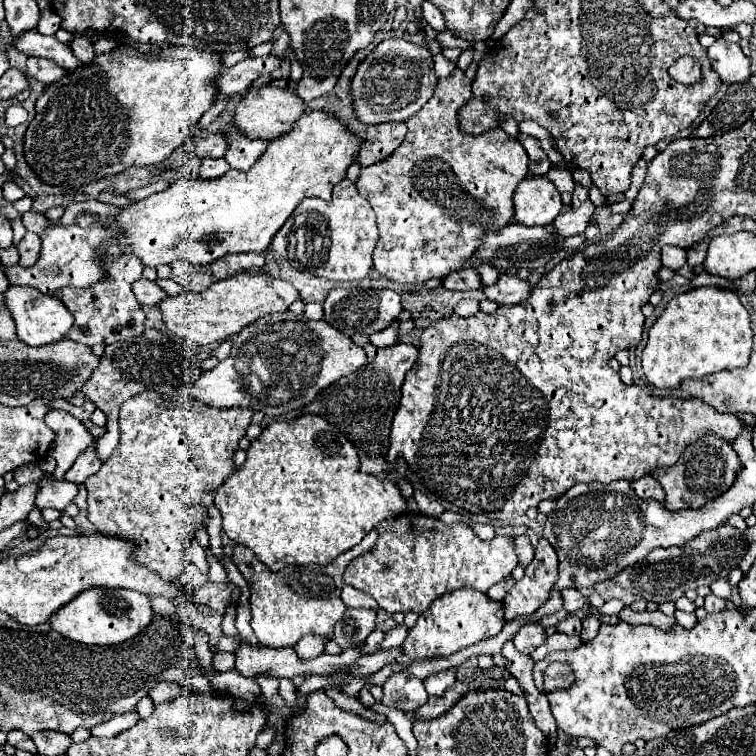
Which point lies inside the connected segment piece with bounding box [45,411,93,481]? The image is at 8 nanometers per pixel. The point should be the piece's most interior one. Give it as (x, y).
(72, 437)

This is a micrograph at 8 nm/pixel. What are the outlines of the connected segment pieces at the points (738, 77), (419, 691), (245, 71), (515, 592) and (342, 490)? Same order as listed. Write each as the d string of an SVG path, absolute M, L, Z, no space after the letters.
M717 39L709 49L709 61L725 83L745 83L751 77L751 59L737 43Z
M407 671L401 673L393 673L385 685L383 685L383 703L387 707L395 707L401 709L405 713L415 711L417 707L421 707L427 699L427 691L423 687L423 681L413 677Z
M269 55L269 57L253 57L253 59L245 59L229 69L225 69L225 73L219 75L217 85L219 85L219 93L221 95L237 95L243 93L253 79L261 77L261 75L269 75L275 69L279 69L283 65L281 57Z
M539 539L533 561L525 567L525 575L505 595L505 619L535 613L547 599L557 581L557 555L547 539Z
M303 415L303 417L291 419L291 421L275 421L275 423L267 425L257 439L251 441L251 445L247 449L247 459L241 465L241 469L237 469L229 479L225 479L223 485L215 491L215 505L223 515L223 531L229 535L229 539L233 539L235 543L241 543L245 547L251 547L255 551L257 559L263 561L271 571L281 571L287 565L309 565L309 563L317 563L321 566L329 565L335 557L349 551L351 547L355 547L377 523L391 519L391 517L399 517L405 509L405 499L401 495L401 489L393 481L377 479L375 475L359 471L357 449L333 425L325 423L325 419L321 419L319 415Z

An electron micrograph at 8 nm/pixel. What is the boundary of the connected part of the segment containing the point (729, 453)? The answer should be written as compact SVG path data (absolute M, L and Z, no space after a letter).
M705 435L697 443L689 445L689 449L685 449L685 457L681 457L673 467L665 467L653 473L653 477L665 489L665 507L669 511L679 511L685 507L703 507L707 501L725 493L733 485L739 469L741 461L739 455L733 451L731 443L725 439L717 439L717 435Z

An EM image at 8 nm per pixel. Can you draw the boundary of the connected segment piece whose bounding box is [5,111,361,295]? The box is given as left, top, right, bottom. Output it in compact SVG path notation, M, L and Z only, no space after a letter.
M311 111L303 113L301 119L295 123L295 127L289 133L283 133L281 137L275 137L269 141L267 151L259 157L259 161L245 173L241 171L227 171L219 179L191 179L185 177L181 181L171 183L161 193L155 193L143 201L131 203L127 207L121 207L117 215L97 215L91 213L93 219L97 219L101 225L89 225L81 227L77 223L73 225L61 225L55 221L49 221L49 225L39 233L41 237L41 255L35 265L21 267L11 265L7 267L7 279L11 285L27 285L35 287L41 293L55 295L63 287L89 287L103 279L107 275L107 269L103 265L103 255L107 255L107 249L119 247L123 255L135 255L143 261L147 267L157 267L159 263L171 265L175 261L189 261L195 267L209 265L225 255L231 253L247 253L247 251L265 251L275 237L275 233L283 227L287 217L293 213L293 209L305 199L305 197L321 197L329 199L331 185L341 181L345 177L347 167L355 161L355 153L359 151L361 139L351 135L335 117L323 111Z

